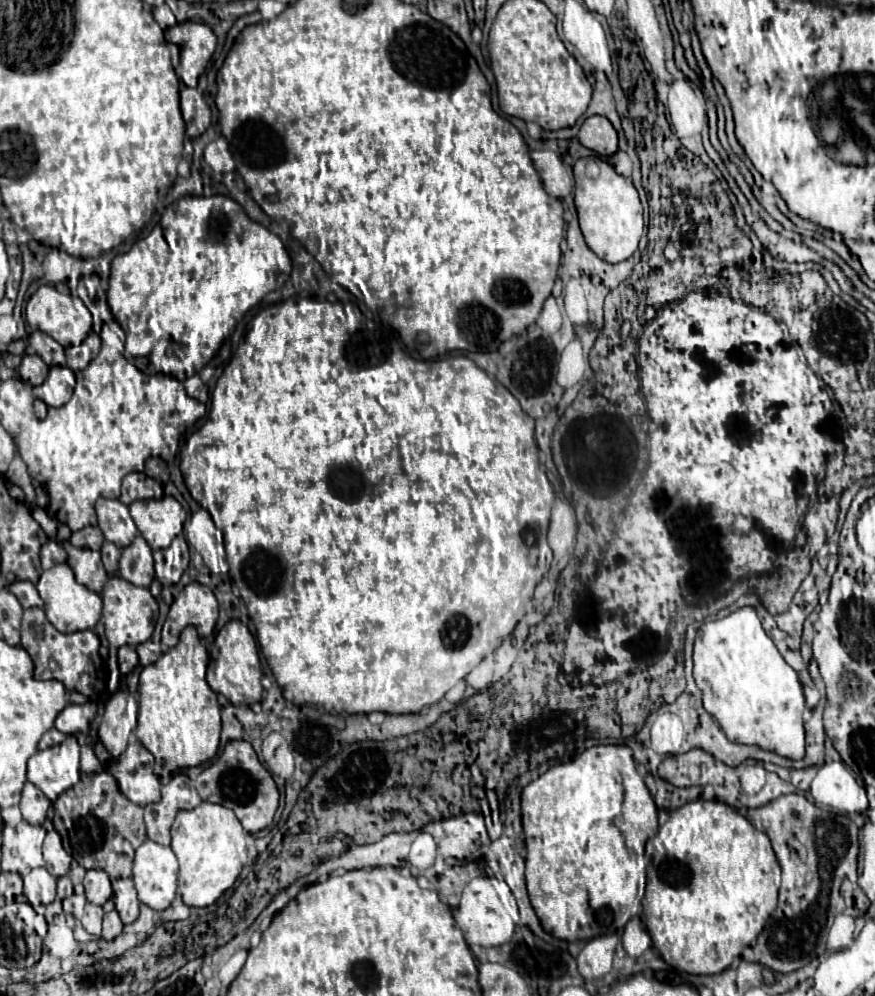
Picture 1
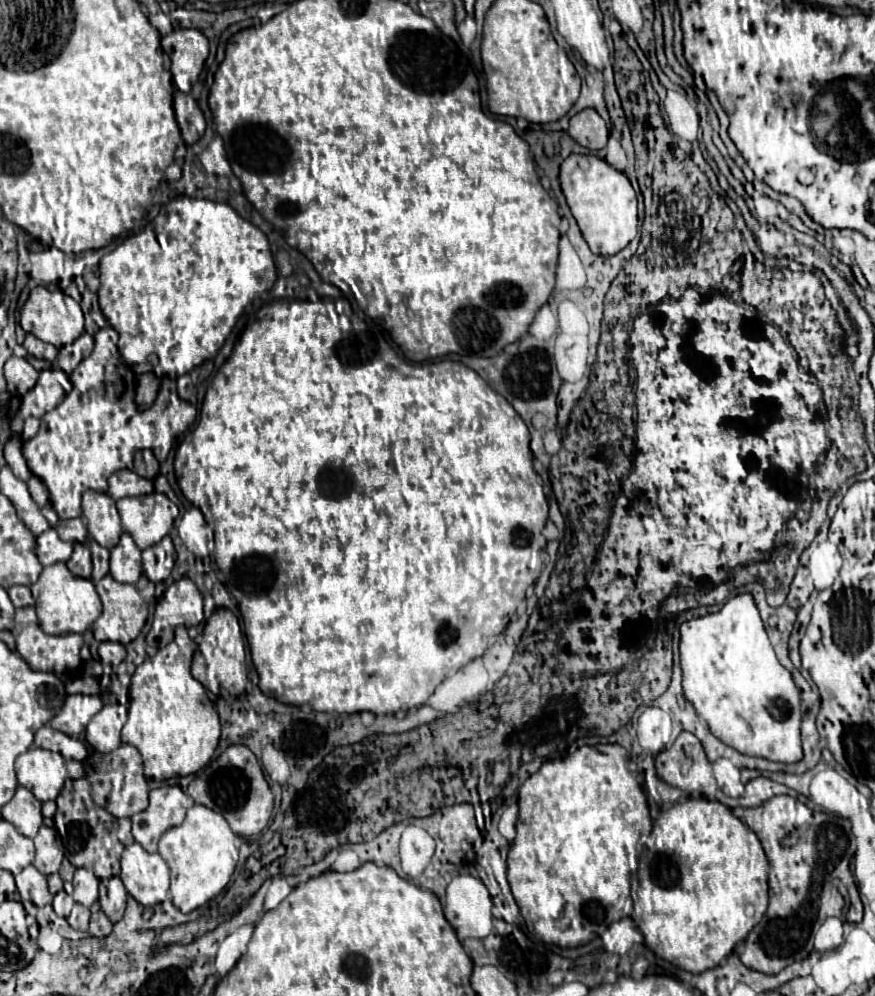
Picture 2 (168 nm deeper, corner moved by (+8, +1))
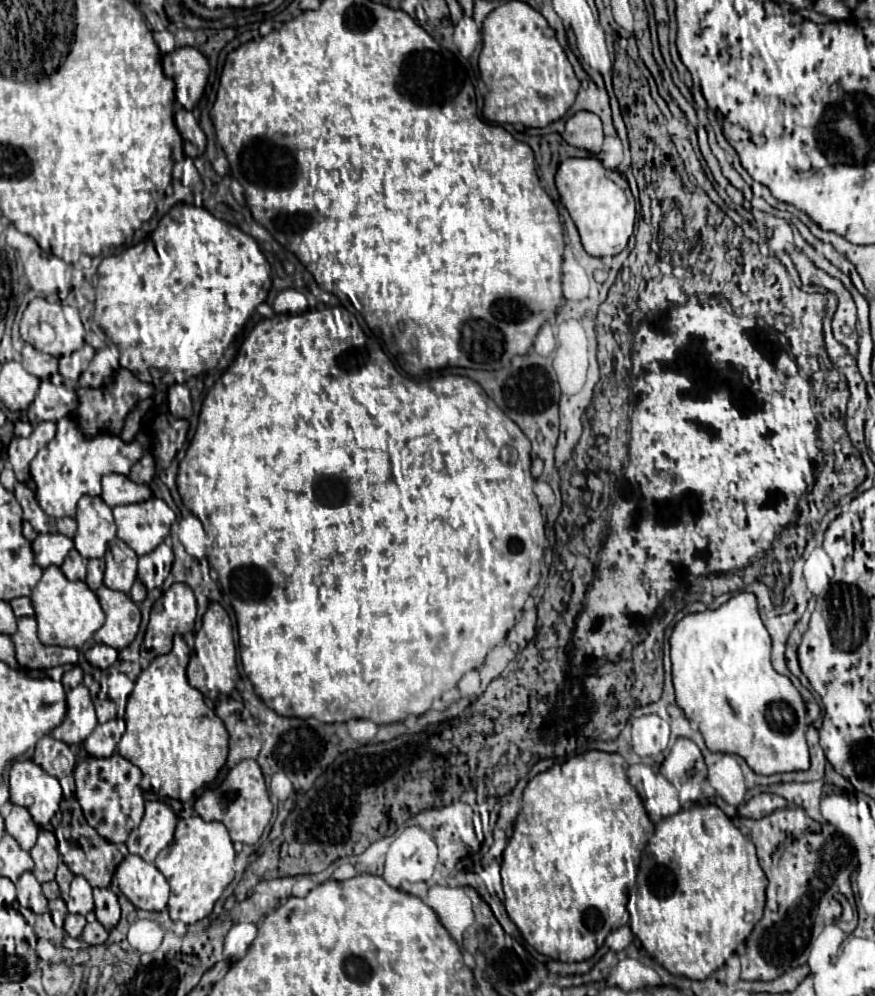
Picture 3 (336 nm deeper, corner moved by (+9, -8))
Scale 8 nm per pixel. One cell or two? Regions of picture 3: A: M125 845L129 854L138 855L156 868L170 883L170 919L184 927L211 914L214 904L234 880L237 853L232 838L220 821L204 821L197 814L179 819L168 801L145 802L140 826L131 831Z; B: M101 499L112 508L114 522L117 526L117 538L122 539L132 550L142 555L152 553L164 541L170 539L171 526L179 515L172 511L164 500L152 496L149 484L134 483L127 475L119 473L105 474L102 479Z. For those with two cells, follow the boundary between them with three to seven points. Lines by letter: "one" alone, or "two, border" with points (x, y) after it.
A: two, border (179, 819), (175, 825), (173, 838), (155, 857), (153, 862)
B: two, border (152, 496), (146, 500), (116, 505), (112, 508)

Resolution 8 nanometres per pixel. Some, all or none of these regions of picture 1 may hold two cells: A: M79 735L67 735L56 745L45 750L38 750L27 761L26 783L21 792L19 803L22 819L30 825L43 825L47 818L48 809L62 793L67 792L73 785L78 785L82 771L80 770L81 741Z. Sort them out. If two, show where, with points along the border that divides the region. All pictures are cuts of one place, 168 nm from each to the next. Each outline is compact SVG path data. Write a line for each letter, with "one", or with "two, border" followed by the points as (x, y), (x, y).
A: two, border (26, 780), (28, 779), (32, 782), (52, 801)

